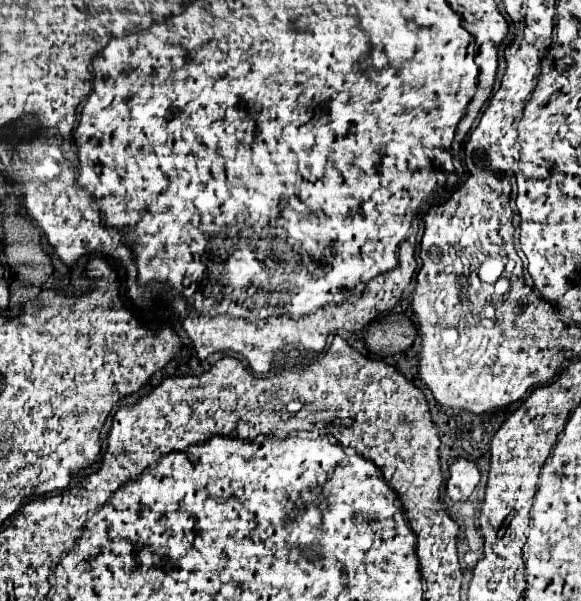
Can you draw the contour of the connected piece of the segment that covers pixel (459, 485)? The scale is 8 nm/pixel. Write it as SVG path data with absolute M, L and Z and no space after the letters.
M456 459L450 465L450 479L446 483L446 497L452 501L466 501L480 481L480 469L468 459Z

